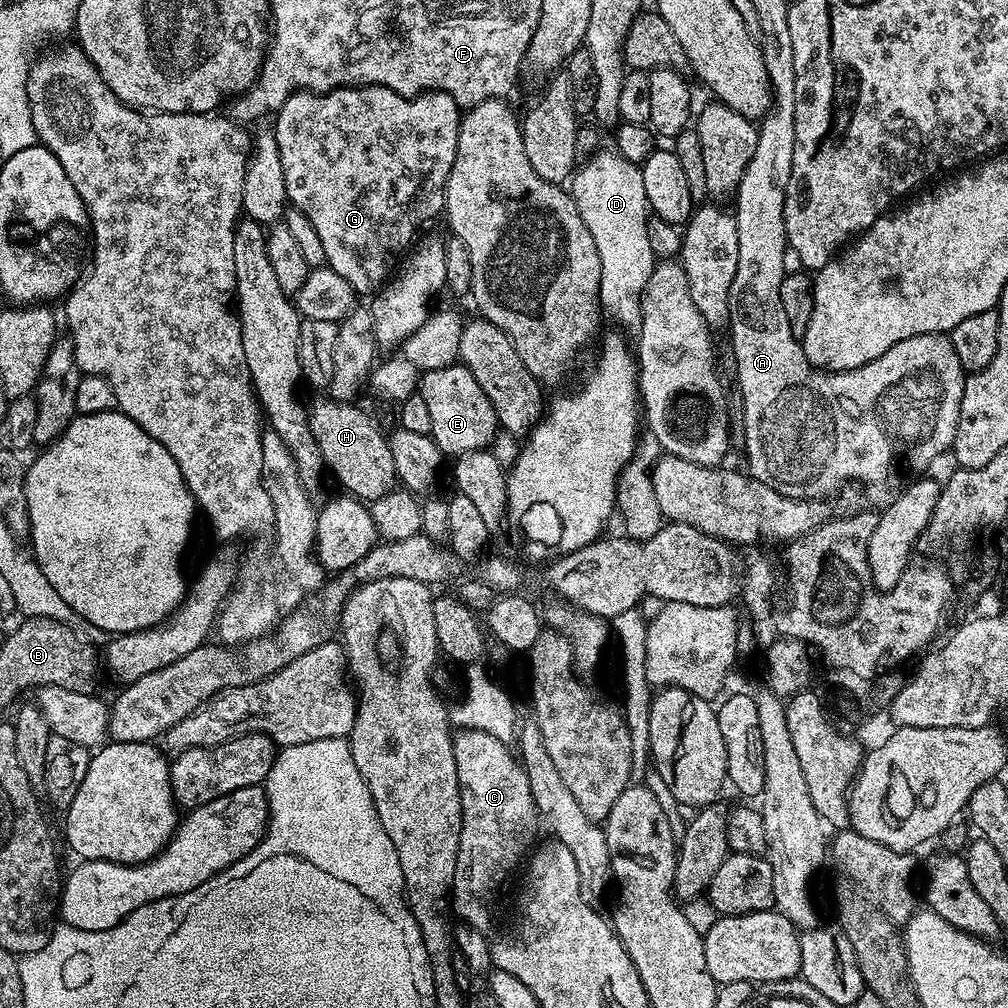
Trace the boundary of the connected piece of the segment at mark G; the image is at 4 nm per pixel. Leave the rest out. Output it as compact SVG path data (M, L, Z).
M376 84L336 88L332 92L319 94L297 90L286 98L280 111L275 113L274 133L282 158L282 169L285 171L287 203L295 211L304 212L306 218L310 218L311 224L314 225L314 231L318 233L318 238L322 242L322 251L326 254L327 267L332 268L334 274L342 274L342 278L346 278L346 282L350 282L350 286L358 294L375 293L393 275L398 261L409 251L410 245L417 239L418 233L421 231L419 228L427 220L432 220L436 215L444 212L444 187L450 178L450 170L454 166L454 158L458 150L461 115L460 105L456 104L454 98L450 98L450 94L445 92L421 92L419 96L410 97L398 94L389 88L379 88Z

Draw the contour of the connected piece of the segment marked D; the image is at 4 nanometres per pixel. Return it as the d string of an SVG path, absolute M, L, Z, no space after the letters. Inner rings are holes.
M597 150L587 157L588 160L579 165L570 177L570 191L578 206L578 214L582 214L582 222L586 222L586 230L590 230L590 238L594 238L594 246L598 246L598 262L602 266L600 275L600 306L621 324L621 329L629 328L632 334L639 333L642 326L642 306L640 298L646 290L646 282L650 282L650 274L657 266L657 259L650 250L648 222L650 209L646 198L646 186L642 186L642 174L637 165L624 160L619 152Z

